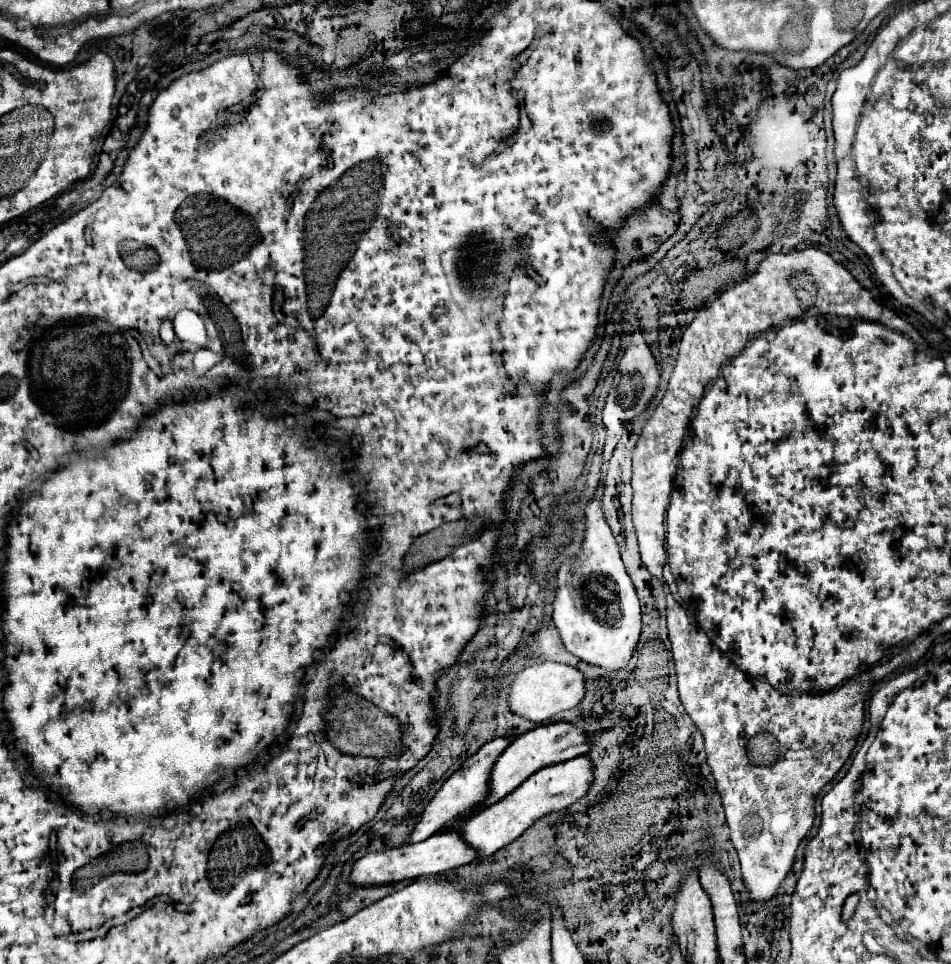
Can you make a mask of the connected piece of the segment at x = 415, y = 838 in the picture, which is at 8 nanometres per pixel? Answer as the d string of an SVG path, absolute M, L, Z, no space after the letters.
M495 738L495 740L487 742L487 744L483 744L477 754L473 754L471 758L467 758L463 762L463 766L457 772L453 772L443 782L443 786L439 788L439 792L433 796L433 800L429 800L429 804L425 806L425 810L419 816L417 824L413 826L413 832L409 834L407 844L415 844L415 842L421 842L421 840L427 840L431 834L439 832L443 826L447 826L457 816L469 814L485 798L487 786L489 786L489 772L493 768L493 762L505 750L505 746L509 746L509 742L511 742L511 738Z

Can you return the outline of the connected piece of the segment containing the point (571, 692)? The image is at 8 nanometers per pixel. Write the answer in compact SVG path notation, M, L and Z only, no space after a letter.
M539 662L515 674L513 682L509 684L507 704L513 714L541 724L549 720L553 714L577 706L583 700L583 696L585 696L585 676L577 668L559 662Z

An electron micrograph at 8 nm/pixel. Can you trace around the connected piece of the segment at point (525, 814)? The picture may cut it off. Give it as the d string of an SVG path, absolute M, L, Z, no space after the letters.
M577 756L557 766L543 768L537 774L529 776L517 790L513 790L501 802L495 802L493 806L475 812L473 818L469 818L469 822L465 822L461 828L463 842L477 852L479 860L491 856L499 848L519 838L533 822L537 822L545 814L553 810L563 810L573 802L577 802L589 790L591 782L593 782L593 768L585 756Z

